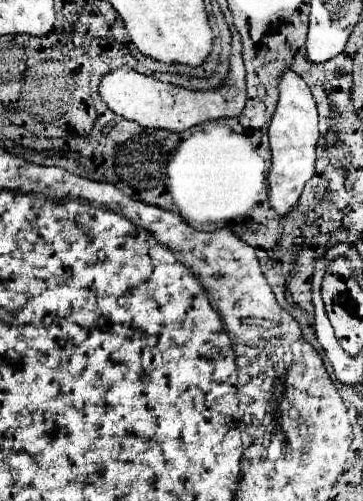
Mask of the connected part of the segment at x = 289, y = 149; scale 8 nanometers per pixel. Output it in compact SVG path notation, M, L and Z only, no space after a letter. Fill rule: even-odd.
M289 70L287 74L283 74L283 82L279 84L279 104L277 104L277 110L275 110L271 126L269 126L269 140L271 140L271 168L269 168L269 174L267 174L269 204L281 218L287 216L299 204L299 198L301 198L301 192L303 192L305 184L315 174L315 146L317 146L317 138L319 138L317 108L315 108L315 100L311 96L311 90L303 82L301 76L297 76L295 72Z

